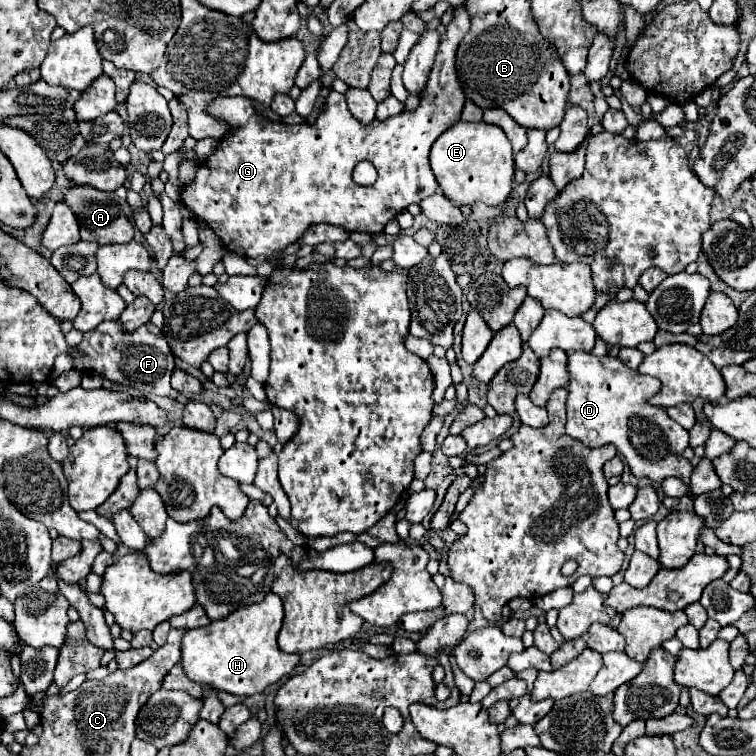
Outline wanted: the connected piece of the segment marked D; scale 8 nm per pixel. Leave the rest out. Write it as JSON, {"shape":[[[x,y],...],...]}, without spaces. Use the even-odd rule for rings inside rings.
{"shape":[[[572,352],[568,354],[568,422],[566,432],[570,432],[572,438],[582,440],[590,448],[598,448],[604,444],[614,444],[618,452],[628,462],[630,470],[638,478],[652,478],[662,480],[668,476],[676,478],[690,478],[692,466],[682,456],[684,448],[688,448],[688,430],[682,430],[678,424],[670,420],[664,408],[650,406],[648,398],[654,396],[660,390],[660,380],[654,380],[650,376],[642,376],[640,372],[628,368],[618,356],[594,356],[592,352]]]}

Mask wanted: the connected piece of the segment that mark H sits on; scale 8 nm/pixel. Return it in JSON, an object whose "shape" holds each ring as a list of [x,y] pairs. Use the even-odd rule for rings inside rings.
{"shape":[[[270,592],[258,604],[238,608],[238,610],[230,612],[228,616],[214,620],[208,626],[188,630],[184,634],[184,640],[182,640],[182,666],[184,666],[186,676],[192,682],[214,686],[216,690],[224,690],[224,692],[230,692],[230,694],[236,694],[236,696],[252,696],[252,694],[262,692],[266,686],[276,684],[282,676],[290,674],[300,664],[300,654],[286,654],[276,644],[278,632],[282,628],[282,618],[284,618],[282,600],[280,600],[278,594]]]}

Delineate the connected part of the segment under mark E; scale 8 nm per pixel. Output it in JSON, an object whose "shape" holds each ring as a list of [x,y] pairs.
{"shape":[[[456,122],[444,134],[436,138],[430,150],[432,172],[444,192],[454,204],[474,204],[484,202],[488,206],[500,206],[510,190],[514,180],[514,152],[502,128],[486,122]]]}

